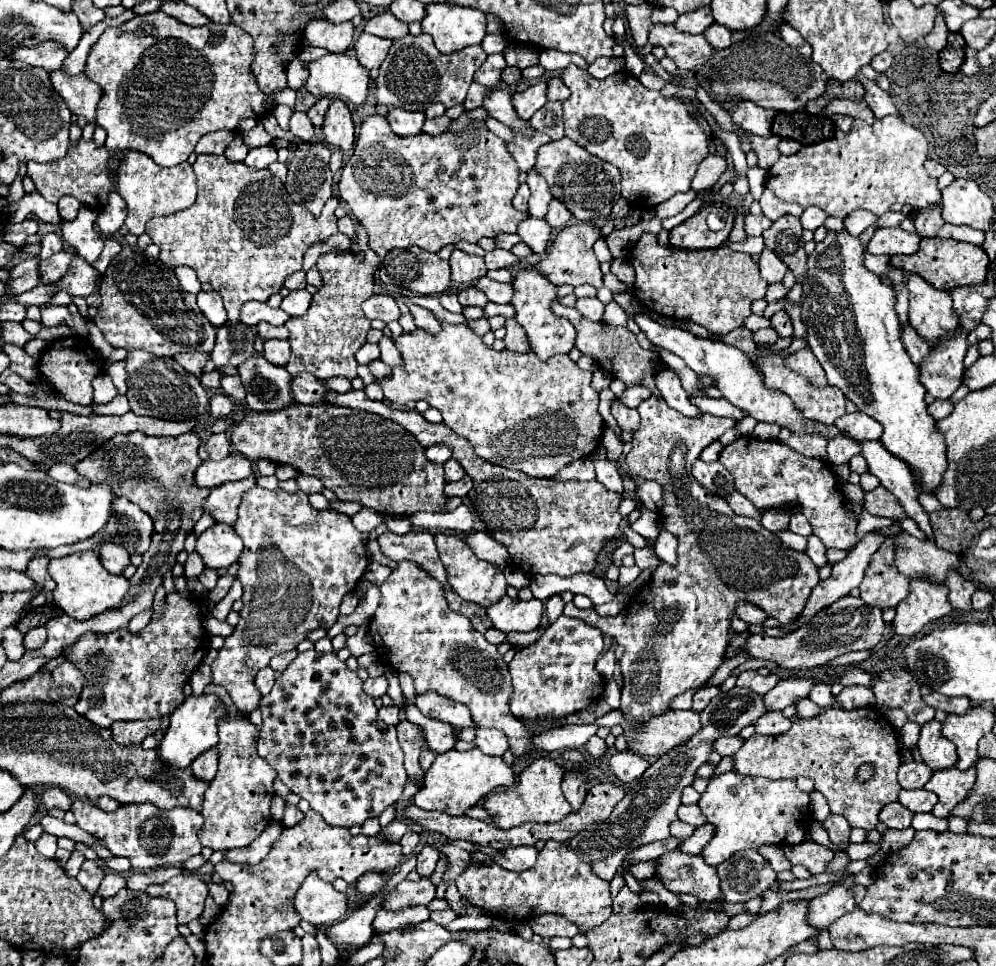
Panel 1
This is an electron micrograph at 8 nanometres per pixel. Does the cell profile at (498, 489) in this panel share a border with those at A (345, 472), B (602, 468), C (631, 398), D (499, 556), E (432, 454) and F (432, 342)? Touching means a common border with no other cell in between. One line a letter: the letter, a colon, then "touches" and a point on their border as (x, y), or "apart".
A: touches (381, 417)
B: touches (607, 488)
C: apart
D: touches (499, 543)
E: touches (443, 445)
F: touches (490, 461)

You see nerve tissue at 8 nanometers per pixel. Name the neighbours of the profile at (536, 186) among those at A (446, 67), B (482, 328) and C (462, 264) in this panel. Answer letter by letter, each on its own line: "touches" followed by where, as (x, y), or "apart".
A: apart
B: apart
C: apart

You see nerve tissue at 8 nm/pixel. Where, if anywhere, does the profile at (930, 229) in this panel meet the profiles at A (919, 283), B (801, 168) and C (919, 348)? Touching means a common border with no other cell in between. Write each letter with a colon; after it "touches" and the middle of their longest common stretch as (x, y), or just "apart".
A: apart
B: touches (927, 206)
C: apart

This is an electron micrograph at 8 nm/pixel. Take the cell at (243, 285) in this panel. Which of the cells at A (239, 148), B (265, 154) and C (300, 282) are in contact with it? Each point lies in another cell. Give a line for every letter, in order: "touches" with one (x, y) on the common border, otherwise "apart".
A: touches (231, 160)
B: touches (254, 167)
C: touches (289, 275)

